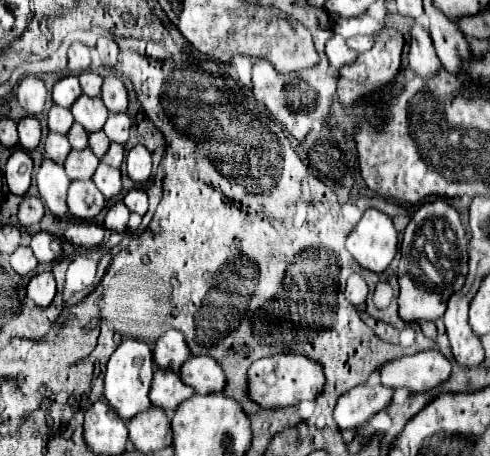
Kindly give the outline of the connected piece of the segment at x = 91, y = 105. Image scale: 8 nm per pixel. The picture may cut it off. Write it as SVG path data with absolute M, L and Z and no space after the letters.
M81 94L71 106L71 114L87 132L95 132L105 126L109 110L103 106L103 102L99 102L99 98L87 98Z

